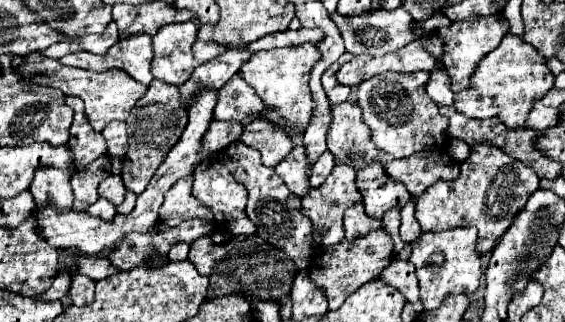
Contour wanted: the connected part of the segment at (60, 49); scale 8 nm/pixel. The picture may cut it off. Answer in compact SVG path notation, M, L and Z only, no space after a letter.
M70 41L70 45L64 45L64 43L56 43L56 45L50 45L46 51L44 51L44 55L46 57L52 57L52 59L60 59L66 55L66 53L76 53L76 51L80 51L82 47L80 47L80 41L78 43L72 43Z

